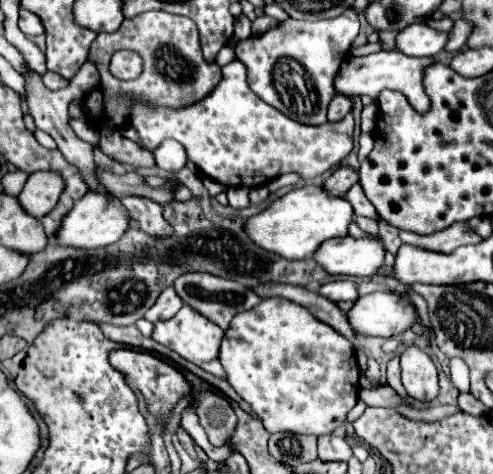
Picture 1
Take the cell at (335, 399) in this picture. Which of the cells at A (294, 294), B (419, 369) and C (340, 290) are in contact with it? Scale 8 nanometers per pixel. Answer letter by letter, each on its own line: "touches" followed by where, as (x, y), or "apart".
A: touches (315, 317)
B: apart
C: apart

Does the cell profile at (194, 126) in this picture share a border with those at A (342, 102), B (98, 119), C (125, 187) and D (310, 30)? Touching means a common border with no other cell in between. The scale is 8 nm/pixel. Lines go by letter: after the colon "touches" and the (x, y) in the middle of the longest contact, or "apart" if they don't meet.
A: touches (339, 119)
B: touches (173, 107)
C: apart
D: touches (269, 103)

